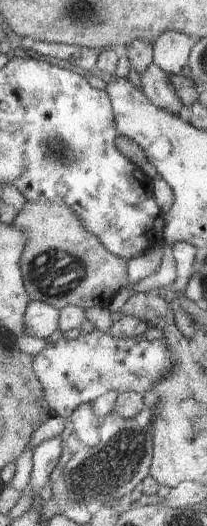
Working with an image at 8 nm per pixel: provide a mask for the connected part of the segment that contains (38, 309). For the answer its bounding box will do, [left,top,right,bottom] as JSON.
[26,300,61,341]

